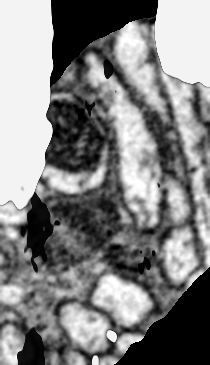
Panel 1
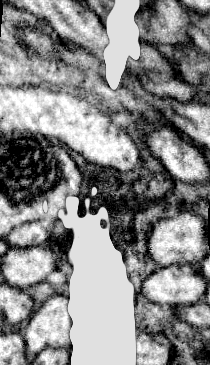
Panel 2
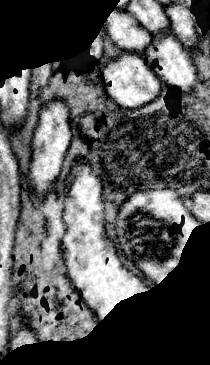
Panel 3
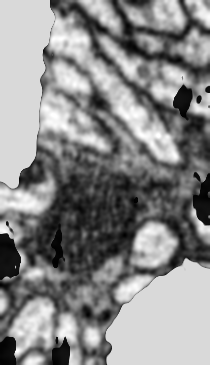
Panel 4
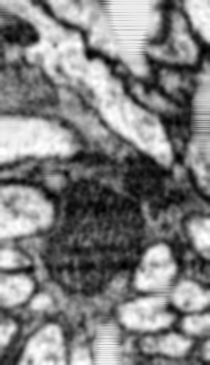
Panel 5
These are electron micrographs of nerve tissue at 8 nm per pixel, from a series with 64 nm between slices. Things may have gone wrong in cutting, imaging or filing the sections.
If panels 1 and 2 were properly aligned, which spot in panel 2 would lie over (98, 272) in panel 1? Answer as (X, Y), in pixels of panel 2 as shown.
(152, 237)

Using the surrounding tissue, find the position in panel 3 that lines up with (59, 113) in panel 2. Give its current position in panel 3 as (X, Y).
(82, 243)

